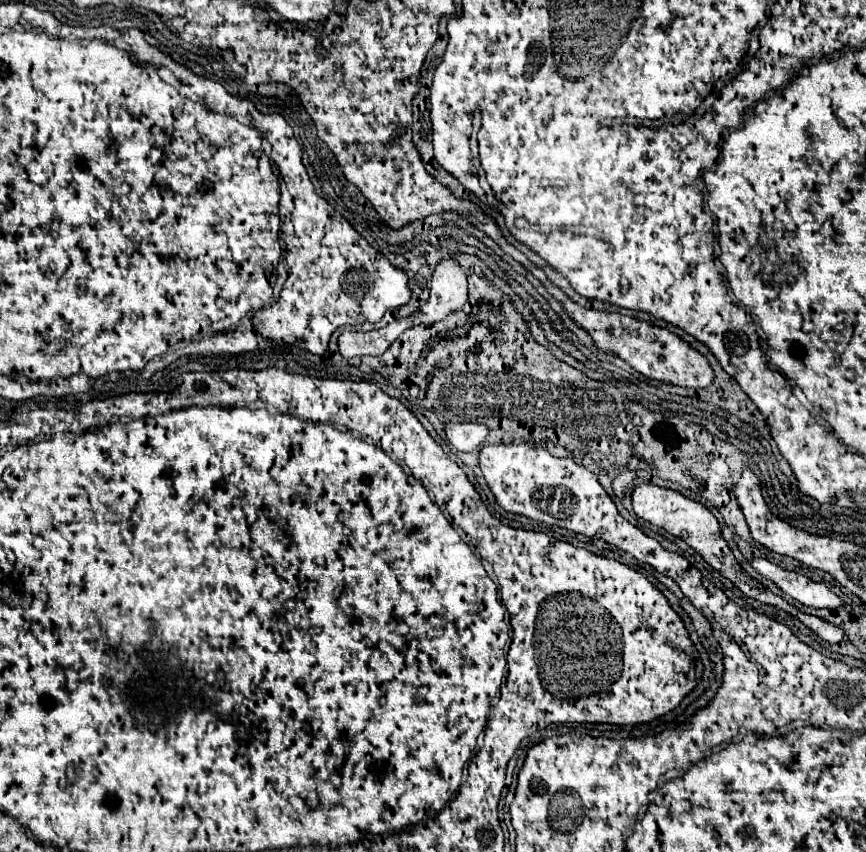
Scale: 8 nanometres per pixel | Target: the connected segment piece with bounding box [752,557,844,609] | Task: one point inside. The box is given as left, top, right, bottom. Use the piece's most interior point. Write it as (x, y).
(811, 593)

